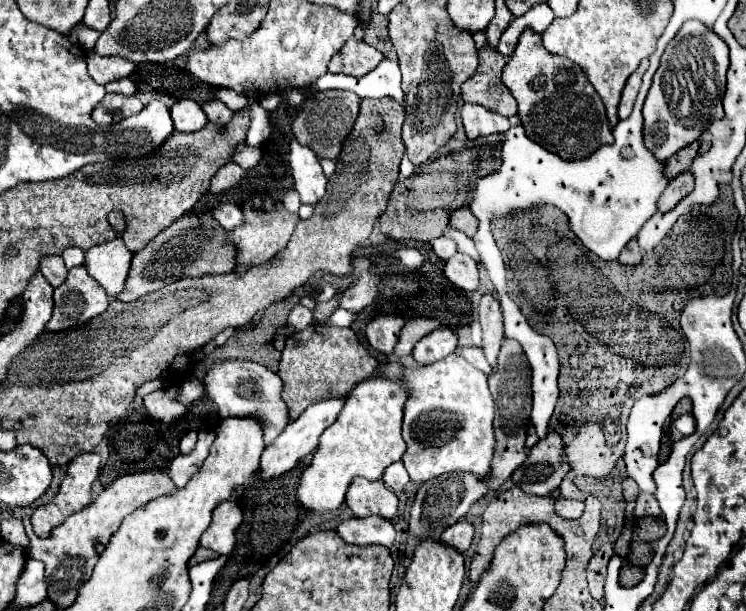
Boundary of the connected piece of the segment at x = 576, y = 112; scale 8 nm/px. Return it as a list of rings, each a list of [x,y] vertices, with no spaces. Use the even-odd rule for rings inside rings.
[[[534,30],[522,32],[522,50],[514,50],[502,70],[502,82],[518,102],[518,116],[526,134],[550,152],[574,160],[590,156],[600,144],[612,142],[612,130],[606,108],[584,70],[572,60],[550,54],[542,46],[542,34]],[[590,96],[590,98],[584,98]]]

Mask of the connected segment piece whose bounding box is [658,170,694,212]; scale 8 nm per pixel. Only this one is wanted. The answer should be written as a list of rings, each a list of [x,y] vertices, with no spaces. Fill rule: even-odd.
[[[690,170],[680,172],[678,176],[674,176],[668,184],[668,188],[664,190],[664,194],[658,200],[658,210],[660,212],[668,212],[674,204],[680,202],[680,198],[684,198],[686,194],[690,194],[694,188],[694,176]]]

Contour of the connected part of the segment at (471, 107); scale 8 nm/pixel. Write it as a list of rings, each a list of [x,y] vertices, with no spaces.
[[[464,104],[460,114],[462,114],[464,128],[466,128],[466,136],[470,140],[484,138],[484,136],[498,134],[498,132],[508,132],[508,128],[510,128],[508,118],[494,114],[494,112],[486,110],[482,106],[476,106],[476,104]]]

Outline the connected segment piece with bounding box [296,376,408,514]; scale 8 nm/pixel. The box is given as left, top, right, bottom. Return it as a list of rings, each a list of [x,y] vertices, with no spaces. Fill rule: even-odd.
[[[380,376],[362,380],[352,388],[338,420],[324,430],[310,466],[304,468],[300,476],[296,498],[308,514],[336,512],[344,504],[346,492],[356,476],[380,480],[392,462],[402,460],[406,444],[402,440],[400,426],[406,398],[408,396],[398,382],[390,382]]]

